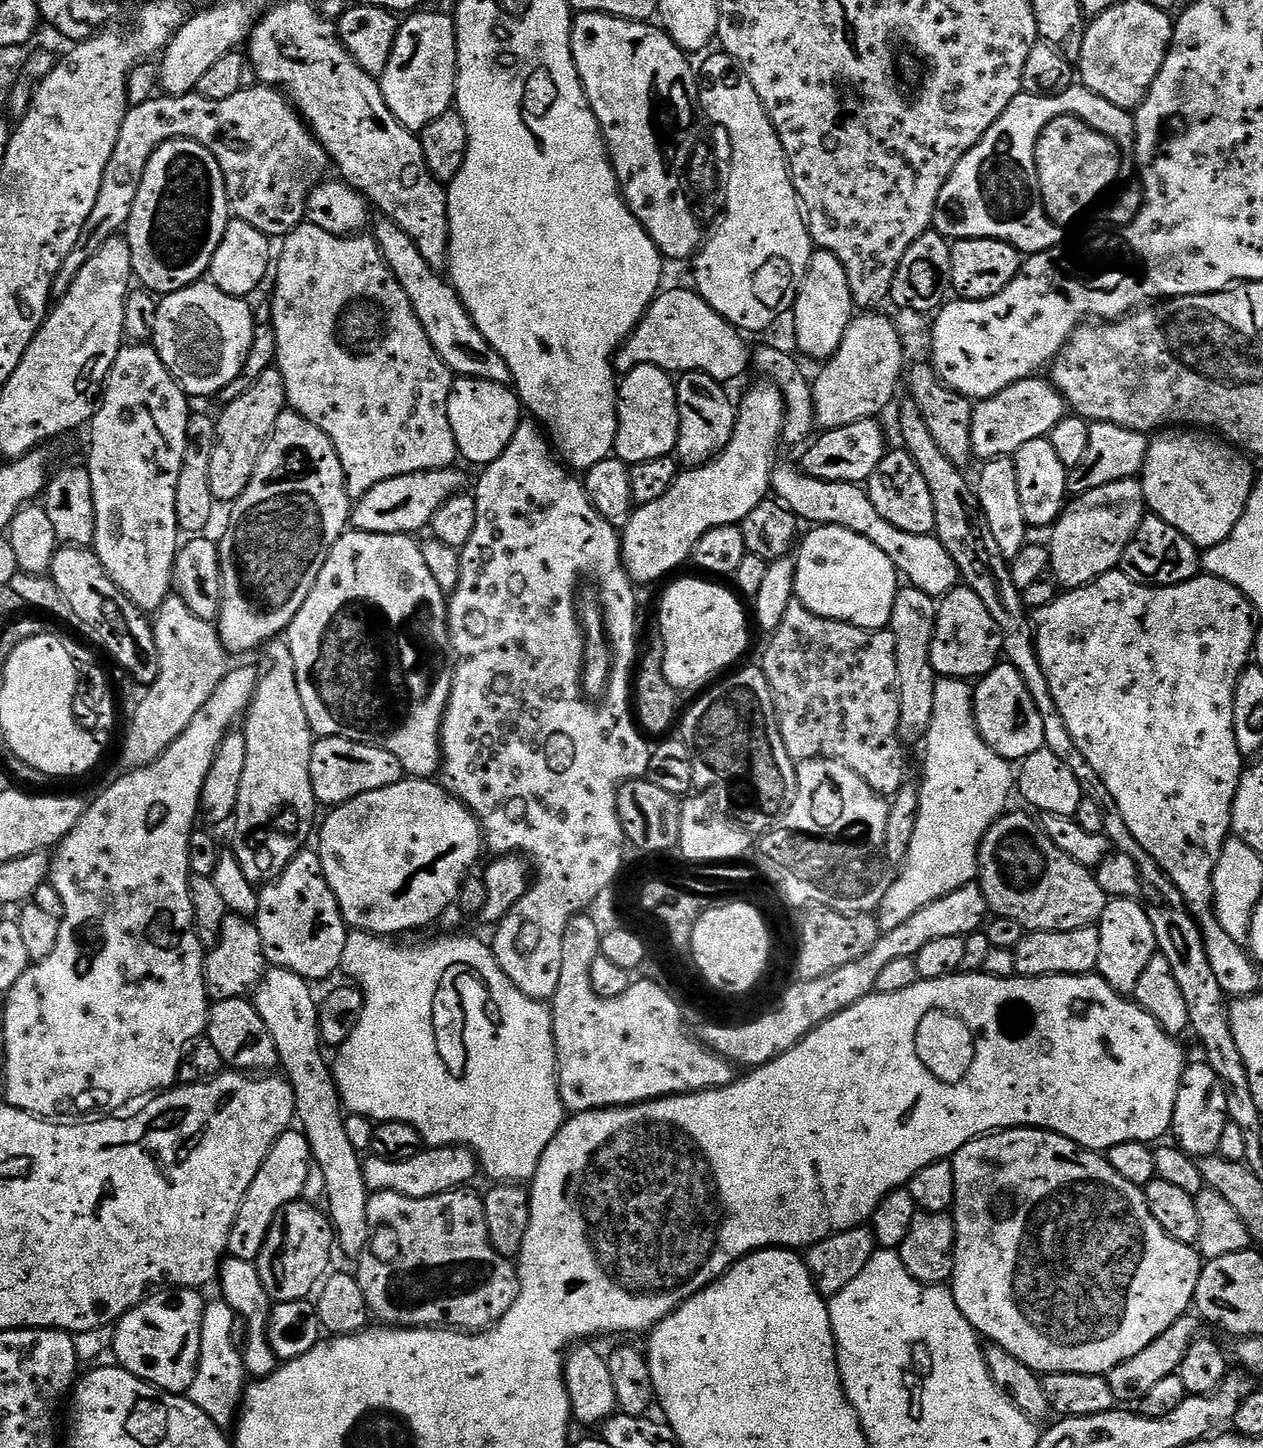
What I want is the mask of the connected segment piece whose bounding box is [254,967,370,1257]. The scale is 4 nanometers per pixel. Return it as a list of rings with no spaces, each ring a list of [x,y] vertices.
[[[269,967],[268,971],[264,973],[262,982],[257,986],[254,993],[254,1003],[258,1014],[262,1018],[262,1022],[266,1022],[266,1030],[270,1030],[270,1038],[274,1038],[274,1046],[278,1050],[278,1058],[280,1059],[279,1067],[282,1069],[282,1075],[285,1080],[288,1081],[288,1085],[292,1087],[294,1092],[294,1102],[296,1103],[296,1120],[298,1121],[299,1127],[302,1129],[305,1138],[310,1142],[310,1150],[312,1151],[312,1162],[315,1168],[315,1171],[320,1172],[320,1176],[324,1179],[324,1196],[328,1199],[328,1208],[326,1207],[326,1215],[329,1220],[332,1221],[332,1227],[336,1233],[336,1239],[338,1241],[338,1248],[345,1252],[346,1255],[355,1257],[358,1252],[358,1244],[356,1248],[356,1236],[360,1238],[367,1237],[368,1230],[368,1198],[369,1190],[368,1187],[364,1185],[364,1166],[362,1163],[361,1153],[358,1153],[354,1150],[354,1145],[350,1142],[350,1137],[346,1135],[346,1126],[344,1125],[345,1113],[342,1111],[342,1101],[340,1098],[340,1092],[336,1089],[336,1078],[333,1072],[333,1069],[330,1067],[329,1061],[328,1064],[324,1061],[324,1055],[326,1055],[325,1049],[320,1043],[320,1031],[318,1030],[318,1014],[320,1009],[318,1007],[317,997],[312,997],[312,988],[313,985],[302,979],[298,974],[294,974],[290,970],[285,968],[274,968]]]

